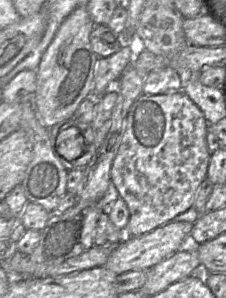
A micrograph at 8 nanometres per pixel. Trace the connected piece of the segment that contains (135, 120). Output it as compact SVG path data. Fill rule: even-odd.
M182 90L158 95L142 94L132 104L110 172L110 180L129 210L125 237L147 234L193 207L197 190L207 178L210 160L206 145L208 125L201 110Z

